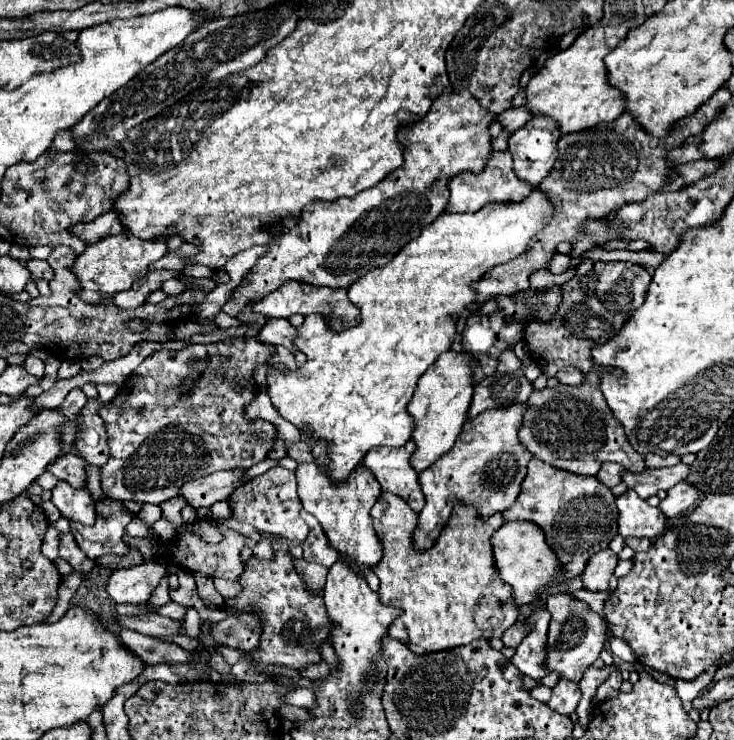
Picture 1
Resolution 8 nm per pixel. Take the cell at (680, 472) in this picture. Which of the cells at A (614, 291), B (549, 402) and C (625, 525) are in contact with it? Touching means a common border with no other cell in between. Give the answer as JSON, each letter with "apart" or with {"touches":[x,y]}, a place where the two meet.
{"A":"apart","B":{"touches":[635,472]},"C":{"touches":[637,493]}}

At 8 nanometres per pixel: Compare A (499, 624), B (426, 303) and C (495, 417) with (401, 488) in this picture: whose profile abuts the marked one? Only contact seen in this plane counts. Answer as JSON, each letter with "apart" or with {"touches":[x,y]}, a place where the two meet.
{"A":{"touches":[401,498]},"B":{"touches":[384,446]},"C":{"touches":[421,491]}}

